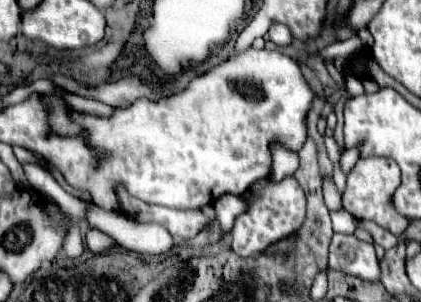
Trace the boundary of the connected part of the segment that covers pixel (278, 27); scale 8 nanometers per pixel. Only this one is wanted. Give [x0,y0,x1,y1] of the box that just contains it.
[269,24,293,46]

